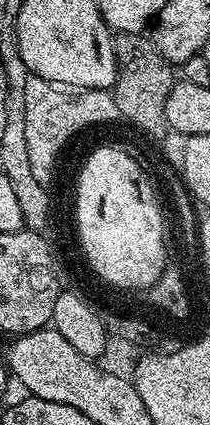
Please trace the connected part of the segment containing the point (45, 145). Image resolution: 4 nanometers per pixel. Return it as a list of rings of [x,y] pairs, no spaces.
[[[30,74],[25,82],[25,147],[28,148],[29,166],[37,183],[50,186],[55,173],[55,160],[63,149],[63,144],[74,133],[87,129],[90,125],[107,125],[120,120],[114,94],[105,89],[72,90],[52,84]]]

